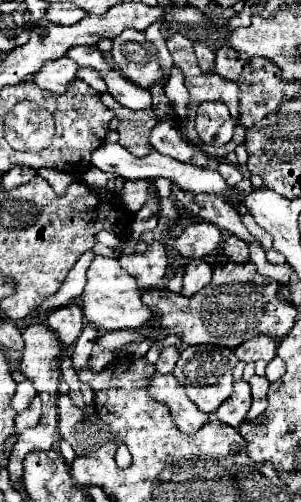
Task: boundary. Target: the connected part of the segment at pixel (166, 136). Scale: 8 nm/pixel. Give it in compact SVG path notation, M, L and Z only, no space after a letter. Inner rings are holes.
M158 121L151 131L149 141L154 150L172 159L180 159L184 163L196 163L200 167L208 167L212 170L216 170L219 165L218 159L208 157L190 141L186 141L180 135L178 125L174 121Z

